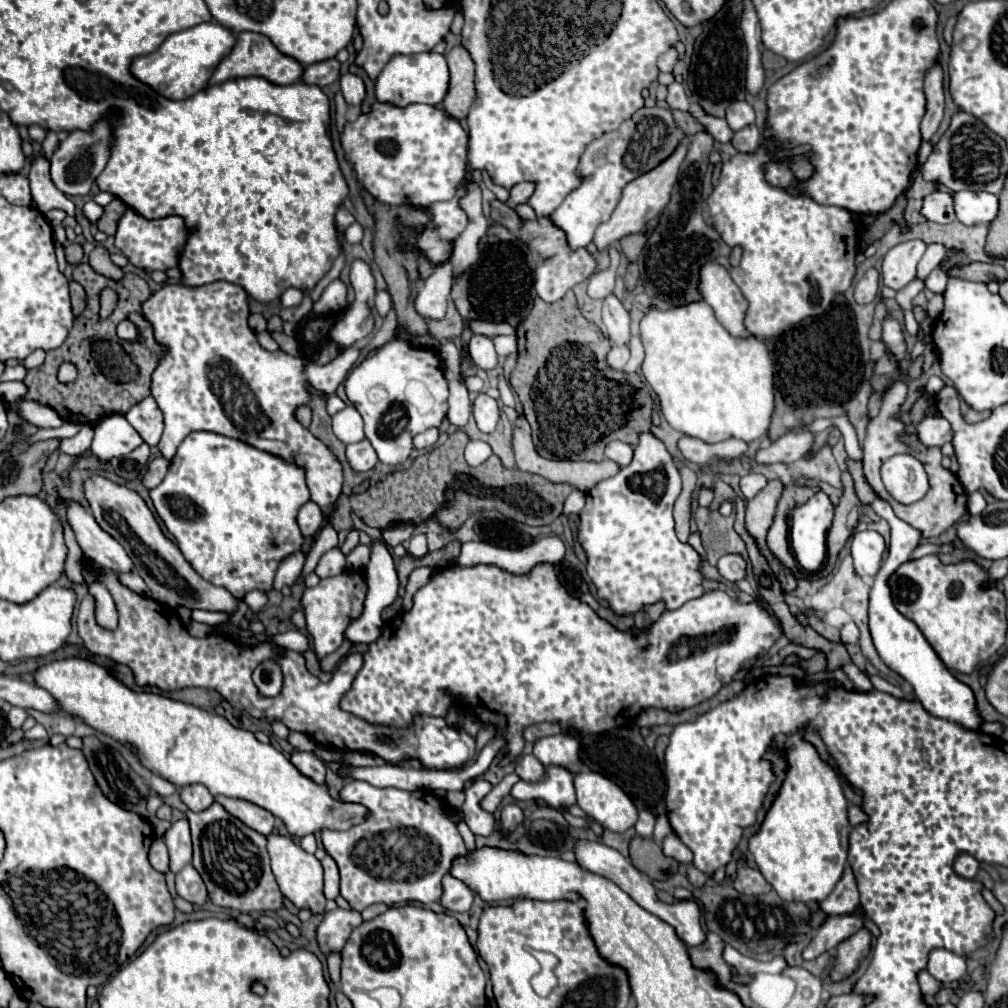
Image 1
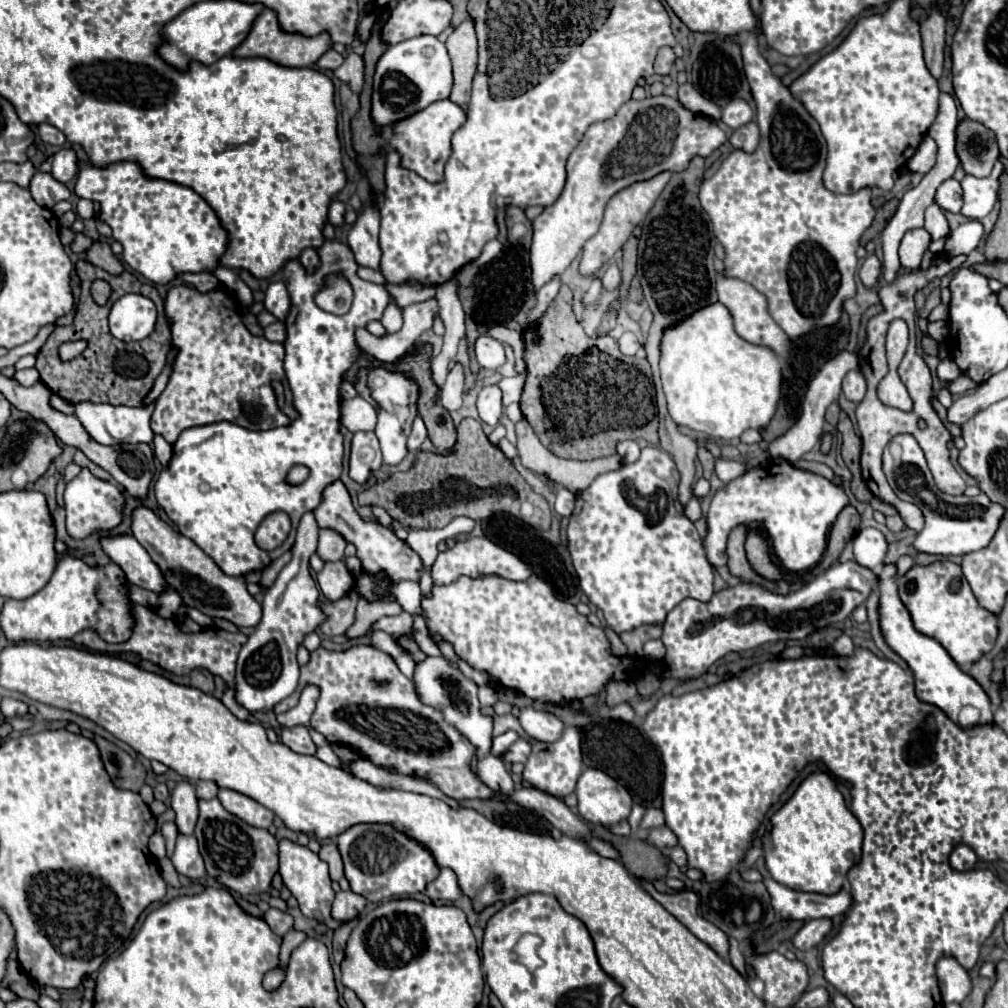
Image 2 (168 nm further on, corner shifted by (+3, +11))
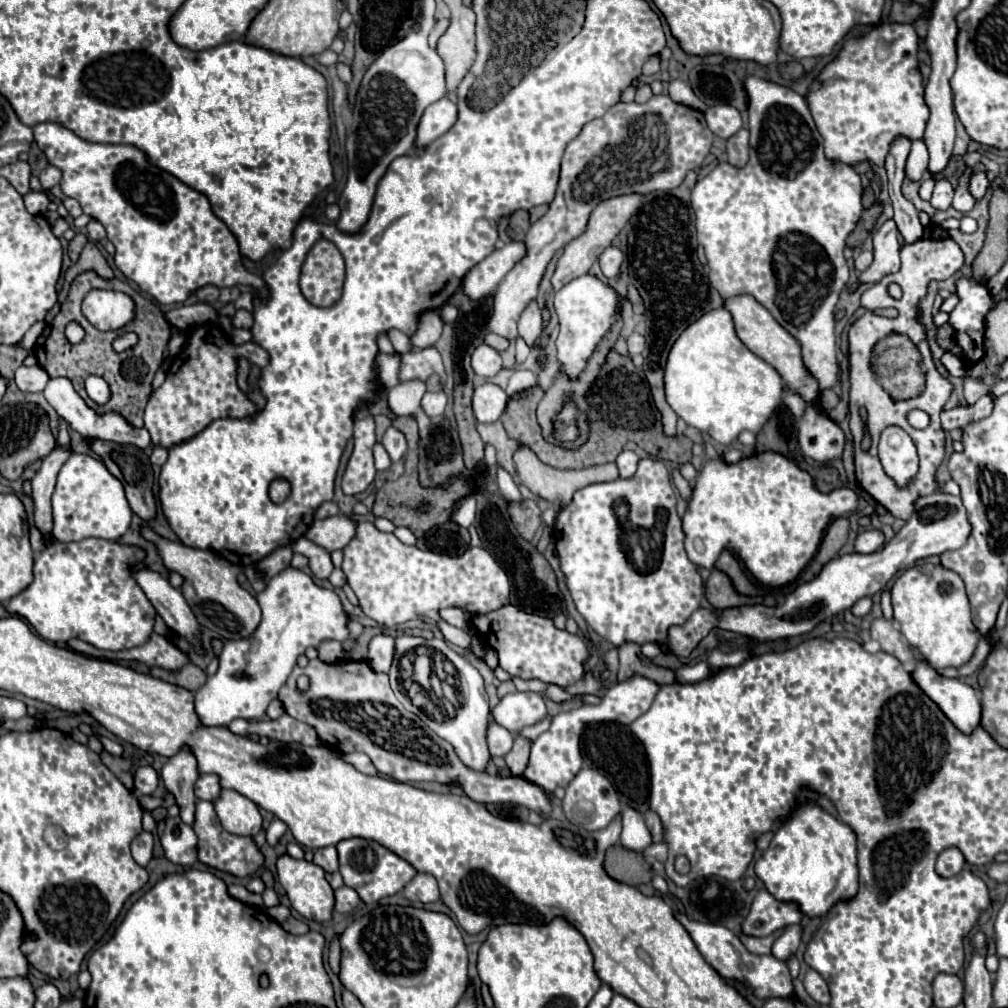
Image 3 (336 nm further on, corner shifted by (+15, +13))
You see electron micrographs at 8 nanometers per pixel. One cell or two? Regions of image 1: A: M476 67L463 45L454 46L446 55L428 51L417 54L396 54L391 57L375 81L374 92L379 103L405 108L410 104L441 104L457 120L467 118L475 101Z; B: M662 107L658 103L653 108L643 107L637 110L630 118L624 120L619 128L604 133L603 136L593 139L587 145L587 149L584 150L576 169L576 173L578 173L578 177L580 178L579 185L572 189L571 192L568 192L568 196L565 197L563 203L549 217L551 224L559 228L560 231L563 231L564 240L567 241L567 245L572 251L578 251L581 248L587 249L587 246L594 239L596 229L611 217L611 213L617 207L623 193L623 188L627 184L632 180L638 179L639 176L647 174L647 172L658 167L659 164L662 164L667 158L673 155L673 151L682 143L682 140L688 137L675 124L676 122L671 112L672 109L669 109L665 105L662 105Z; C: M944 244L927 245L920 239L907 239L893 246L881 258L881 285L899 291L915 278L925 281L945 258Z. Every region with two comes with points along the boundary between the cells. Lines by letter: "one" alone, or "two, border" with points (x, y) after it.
A: two, border (446, 55), (445, 61), (449, 80), (442, 102)
B: one
C: two, border (928, 245), (917, 262), (915, 268), (916, 277)

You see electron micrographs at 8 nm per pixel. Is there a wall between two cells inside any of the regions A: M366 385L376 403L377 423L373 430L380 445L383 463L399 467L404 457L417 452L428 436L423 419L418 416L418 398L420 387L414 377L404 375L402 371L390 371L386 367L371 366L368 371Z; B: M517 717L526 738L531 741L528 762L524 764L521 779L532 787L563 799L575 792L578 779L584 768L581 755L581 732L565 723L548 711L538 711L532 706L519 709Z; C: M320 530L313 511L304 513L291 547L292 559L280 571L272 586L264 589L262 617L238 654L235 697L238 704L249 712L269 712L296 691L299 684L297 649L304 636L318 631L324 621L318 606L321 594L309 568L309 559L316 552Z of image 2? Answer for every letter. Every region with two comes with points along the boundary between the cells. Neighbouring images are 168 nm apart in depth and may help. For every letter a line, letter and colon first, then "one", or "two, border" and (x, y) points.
A: two, border (417, 415), (413, 419), (407, 438), (406, 447), (410, 453)
B: two, border (565, 727), (559, 737), (552, 742), (531, 741)
C: one

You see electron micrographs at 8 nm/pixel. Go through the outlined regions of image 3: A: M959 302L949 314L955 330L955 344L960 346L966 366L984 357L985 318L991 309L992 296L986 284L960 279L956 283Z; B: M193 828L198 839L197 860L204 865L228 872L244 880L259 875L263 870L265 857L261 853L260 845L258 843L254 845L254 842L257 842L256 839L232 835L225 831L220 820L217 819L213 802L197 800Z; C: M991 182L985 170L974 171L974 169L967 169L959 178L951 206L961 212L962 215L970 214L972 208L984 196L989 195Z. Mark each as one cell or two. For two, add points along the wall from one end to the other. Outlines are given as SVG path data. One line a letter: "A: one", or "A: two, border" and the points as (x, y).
A: one
B: one
C: two, border (971, 169), (967, 191), (976, 204)

